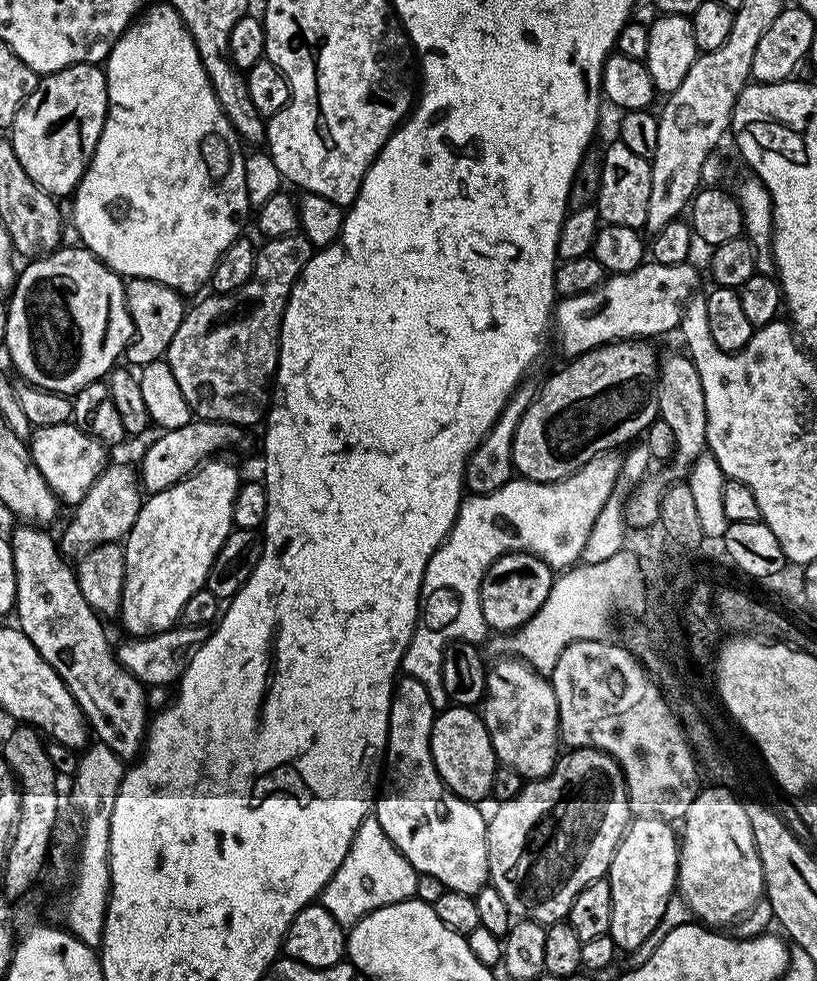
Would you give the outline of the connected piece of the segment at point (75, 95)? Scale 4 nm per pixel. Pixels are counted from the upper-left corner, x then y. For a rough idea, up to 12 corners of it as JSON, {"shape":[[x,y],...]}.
{"shape":[[103,67],[51,72],[17,110],[22,170],[75,193],[108,113]]}

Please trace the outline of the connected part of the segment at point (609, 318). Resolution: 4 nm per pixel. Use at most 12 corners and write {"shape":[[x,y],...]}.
{"shape":[[645,262],[563,297],[565,357],[679,329],[691,263]]}

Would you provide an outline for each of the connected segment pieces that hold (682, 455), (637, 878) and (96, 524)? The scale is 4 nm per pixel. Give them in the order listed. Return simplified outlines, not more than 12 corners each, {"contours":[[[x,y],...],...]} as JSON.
{"contours":[[[687,355],[659,361],[654,403],[674,430],[674,463],[706,448],[706,398]],[[633,819],[608,867],[608,935],[634,952],[677,891],[669,821]],[[109,463],[59,533],[85,556],[127,537],[142,503],[135,467]]]}

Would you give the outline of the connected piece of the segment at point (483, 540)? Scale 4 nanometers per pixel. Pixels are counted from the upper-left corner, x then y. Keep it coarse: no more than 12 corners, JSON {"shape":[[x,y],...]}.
{"shape":[[619,451],[564,480],[461,500],[426,566],[403,675],[450,704],[450,638],[480,646],[486,570],[511,552],[577,563]]}

